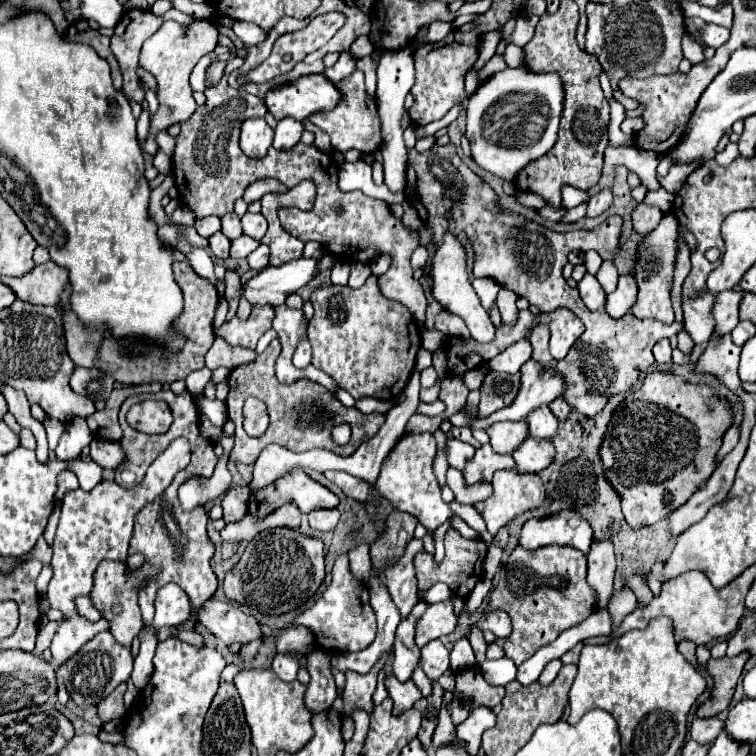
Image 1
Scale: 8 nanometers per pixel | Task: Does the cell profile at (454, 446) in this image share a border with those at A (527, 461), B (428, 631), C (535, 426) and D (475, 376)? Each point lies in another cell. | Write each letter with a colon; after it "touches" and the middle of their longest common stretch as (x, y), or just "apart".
A: apart
B: apart
C: apart
D: apart

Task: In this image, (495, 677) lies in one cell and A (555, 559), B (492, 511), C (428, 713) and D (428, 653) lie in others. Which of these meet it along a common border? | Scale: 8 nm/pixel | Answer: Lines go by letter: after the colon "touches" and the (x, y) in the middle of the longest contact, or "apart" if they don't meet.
A: touches (511, 659)
B: apart
C: apart
D: apart

